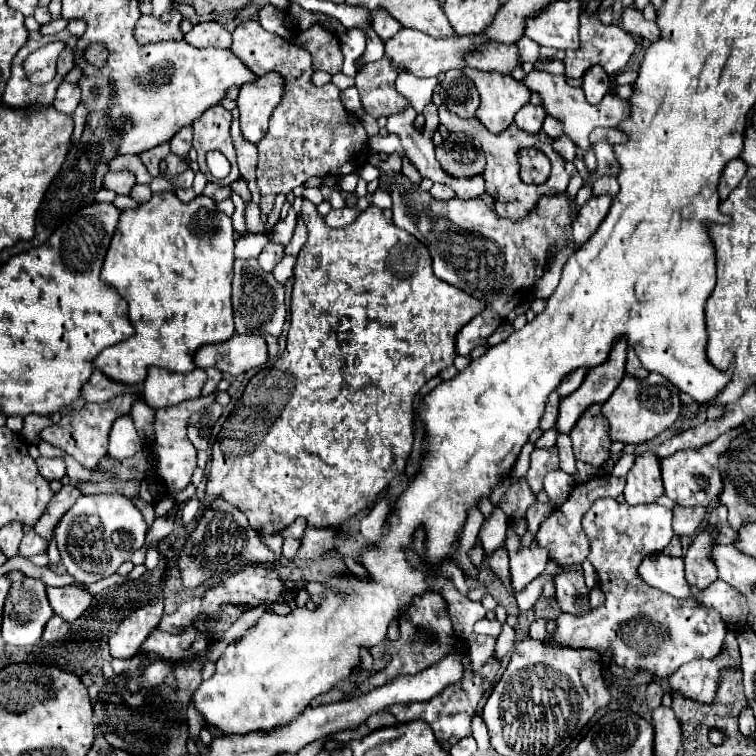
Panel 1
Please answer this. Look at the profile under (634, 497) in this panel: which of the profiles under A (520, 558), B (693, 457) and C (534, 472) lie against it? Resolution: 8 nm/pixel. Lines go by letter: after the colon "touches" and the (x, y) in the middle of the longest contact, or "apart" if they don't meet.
A: apart
B: touches (661, 476)
C: apart

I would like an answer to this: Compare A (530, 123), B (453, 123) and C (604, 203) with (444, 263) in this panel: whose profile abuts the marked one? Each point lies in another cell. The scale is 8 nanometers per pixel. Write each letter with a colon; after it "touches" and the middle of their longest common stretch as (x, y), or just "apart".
A: apart
B: touches (524, 216)
C: touches (571, 234)

